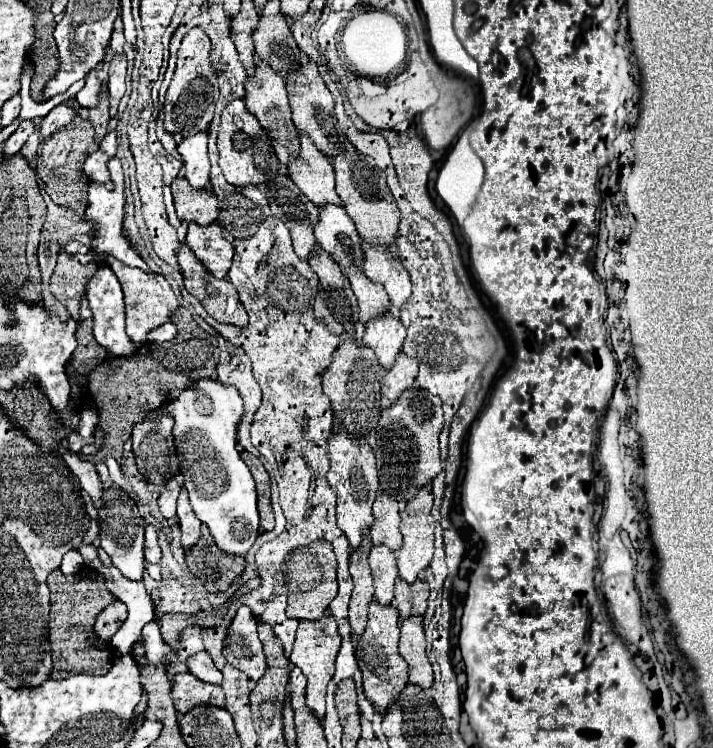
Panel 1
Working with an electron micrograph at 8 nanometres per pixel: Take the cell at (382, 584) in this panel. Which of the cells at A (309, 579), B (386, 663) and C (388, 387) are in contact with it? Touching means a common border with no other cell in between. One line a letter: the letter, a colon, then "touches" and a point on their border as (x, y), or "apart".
A: apart
B: touches (382, 603)
C: apart

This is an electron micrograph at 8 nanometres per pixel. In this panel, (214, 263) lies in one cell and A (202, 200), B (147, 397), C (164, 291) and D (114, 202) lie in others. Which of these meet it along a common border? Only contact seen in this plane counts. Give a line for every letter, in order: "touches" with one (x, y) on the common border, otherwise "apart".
A: touches (201, 224)
B: apart
C: apart
D: apart

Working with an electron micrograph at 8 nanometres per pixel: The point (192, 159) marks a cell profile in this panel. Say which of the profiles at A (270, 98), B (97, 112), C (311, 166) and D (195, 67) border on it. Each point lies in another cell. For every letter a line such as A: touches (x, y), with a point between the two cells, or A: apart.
A: apart
B: apart
C: apart
D: touches (195, 134)

